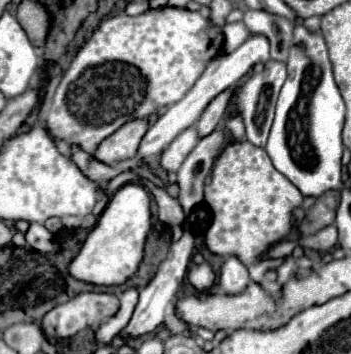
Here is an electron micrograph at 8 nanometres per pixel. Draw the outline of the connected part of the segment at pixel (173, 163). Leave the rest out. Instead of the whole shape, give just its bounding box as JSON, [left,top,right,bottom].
[161,127,199,171]

